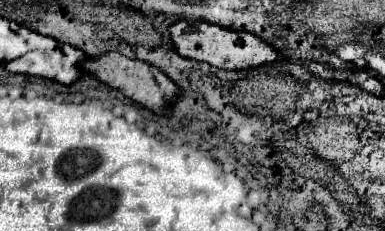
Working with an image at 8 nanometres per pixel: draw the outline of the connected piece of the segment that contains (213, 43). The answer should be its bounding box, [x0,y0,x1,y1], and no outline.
[170,21,282,71]

